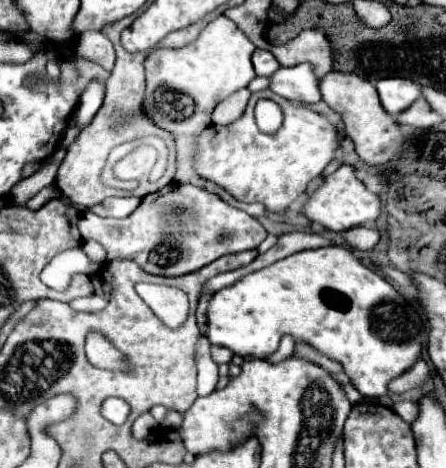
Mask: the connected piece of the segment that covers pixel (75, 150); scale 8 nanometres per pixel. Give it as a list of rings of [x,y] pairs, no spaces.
[[[125,17],[121,21],[105,25],[101,29],[101,33],[107,35],[111,39],[111,43],[115,45],[117,63],[115,63],[109,79],[107,79],[107,91],[105,91],[105,101],[103,101],[101,109],[95,113],[93,121],[83,129],[83,133],[77,137],[77,141],[73,145],[69,145],[67,157],[65,157],[65,161],[59,169],[59,175],[57,175],[57,187],[63,193],[67,193],[71,197],[71,201],[77,201],[85,207],[97,205],[99,201],[103,203],[107,197],[137,195],[135,191],[113,189],[113,187],[109,187],[101,181],[103,167],[105,167],[107,157],[109,157],[113,147],[117,147],[121,143],[127,143],[127,141],[133,141],[133,139],[143,139],[147,135],[161,137],[171,149],[175,145],[175,135],[173,133],[157,127],[151,119],[139,119],[139,117],[143,117],[143,95],[145,95],[145,67],[143,67],[143,61],[147,59],[147,53],[129,53],[119,43],[119,33],[131,21],[133,21],[133,17]]]

